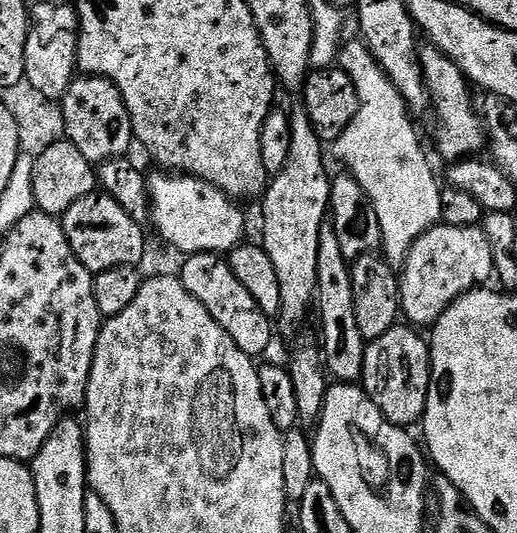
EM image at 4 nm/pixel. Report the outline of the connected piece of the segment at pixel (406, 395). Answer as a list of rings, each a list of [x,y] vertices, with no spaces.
[[[397,325],[391,327],[382,337],[371,340],[364,349],[364,377],[362,386],[366,394],[382,409],[386,421],[405,429],[411,428],[411,423],[419,424],[424,418],[426,409],[426,397],[430,389],[430,373],[432,372],[432,357],[430,347],[416,335],[417,332],[408,325]]]

